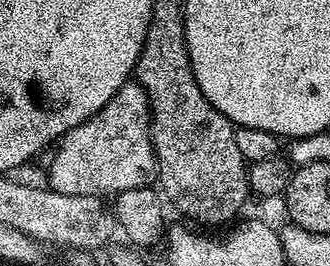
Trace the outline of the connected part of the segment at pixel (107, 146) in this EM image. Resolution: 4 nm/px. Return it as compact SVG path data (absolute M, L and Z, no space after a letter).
M128 81L93 117L69 129L53 151L53 165L46 168L46 186L57 193L114 197L123 190L146 187L156 178L154 145L151 140L151 109L146 91L136 81Z

